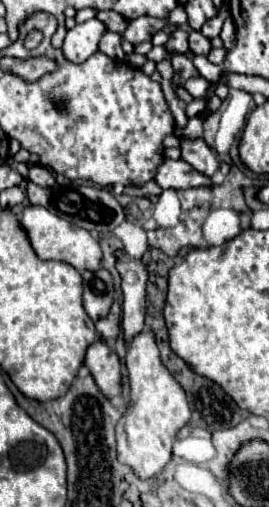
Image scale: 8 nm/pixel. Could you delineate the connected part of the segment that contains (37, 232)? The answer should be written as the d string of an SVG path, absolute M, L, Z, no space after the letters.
M27 206L27 208L23 208L19 224L27 232L27 238L29 238L33 250L37 252L37 256L41 260L61 260L61 262L71 264L79 272L99 268L101 248L99 248L99 242L87 230L81 230L79 226L73 226L71 222L65 222L63 218L51 214L43 206Z

